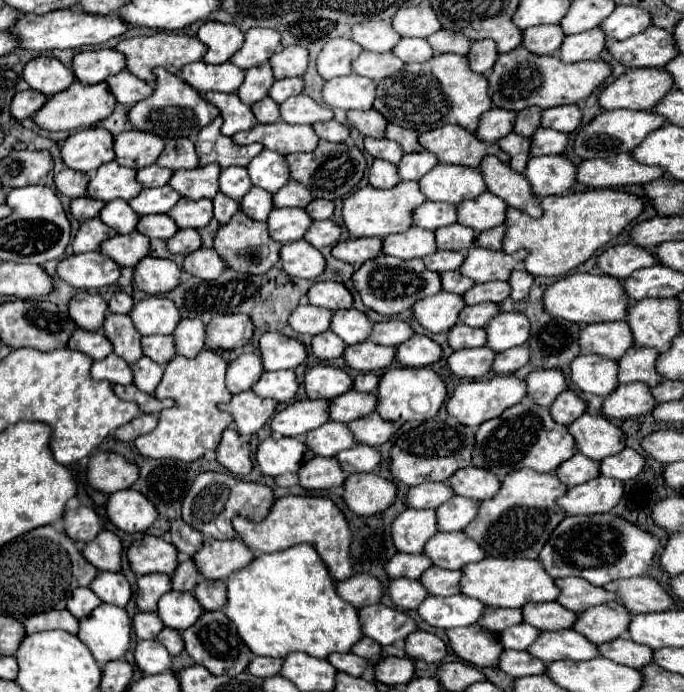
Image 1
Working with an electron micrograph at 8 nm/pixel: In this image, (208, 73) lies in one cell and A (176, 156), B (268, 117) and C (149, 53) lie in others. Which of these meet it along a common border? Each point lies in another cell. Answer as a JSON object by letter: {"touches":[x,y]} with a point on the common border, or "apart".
{"A":"apart","B":"apart","C":{"touches":[188,63]}}

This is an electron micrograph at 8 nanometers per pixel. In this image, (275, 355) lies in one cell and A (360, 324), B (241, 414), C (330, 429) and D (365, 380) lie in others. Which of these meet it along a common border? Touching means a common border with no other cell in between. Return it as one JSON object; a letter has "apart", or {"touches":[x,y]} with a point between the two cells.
{"A":"apart","B":"apart","C":"apart","D":"apart"}

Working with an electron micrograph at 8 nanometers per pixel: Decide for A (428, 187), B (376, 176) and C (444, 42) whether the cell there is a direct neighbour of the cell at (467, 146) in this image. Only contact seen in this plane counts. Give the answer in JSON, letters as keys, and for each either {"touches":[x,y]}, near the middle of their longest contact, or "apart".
{"A":{"touches":[458,165]},"B":"apart","C":"apart"}

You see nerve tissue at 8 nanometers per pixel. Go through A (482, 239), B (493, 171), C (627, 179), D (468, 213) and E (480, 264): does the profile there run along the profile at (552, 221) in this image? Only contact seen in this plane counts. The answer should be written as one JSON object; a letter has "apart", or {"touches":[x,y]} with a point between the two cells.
{"A":{"touches":[502,237]},"B":{"touches":[528,213]},"C":{"touches":[602,188]},"D":{"touches":[504,215]},"E":{"touches":[516,251]}}

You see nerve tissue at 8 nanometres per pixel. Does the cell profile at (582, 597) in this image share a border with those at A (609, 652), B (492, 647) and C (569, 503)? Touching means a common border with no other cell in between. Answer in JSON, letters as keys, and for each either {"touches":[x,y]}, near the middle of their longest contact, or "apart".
{"A":"apart","B":"apart","C":"apart"}

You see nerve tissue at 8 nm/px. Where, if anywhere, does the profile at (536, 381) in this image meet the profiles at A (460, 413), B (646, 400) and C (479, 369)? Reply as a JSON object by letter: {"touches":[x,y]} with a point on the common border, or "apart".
{"A":{"touches":[525,389]},"B":"apart","C":"apart"}

